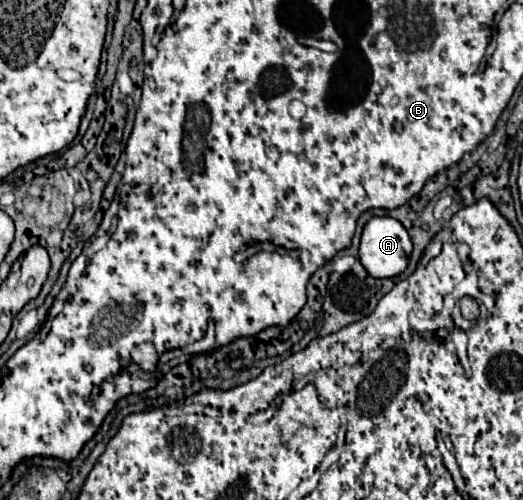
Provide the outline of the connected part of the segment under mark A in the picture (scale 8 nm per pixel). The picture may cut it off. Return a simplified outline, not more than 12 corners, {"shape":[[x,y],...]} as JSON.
{"shape":[[373,216],[359,260],[373,278],[407,268],[411,238],[391,216]]}

